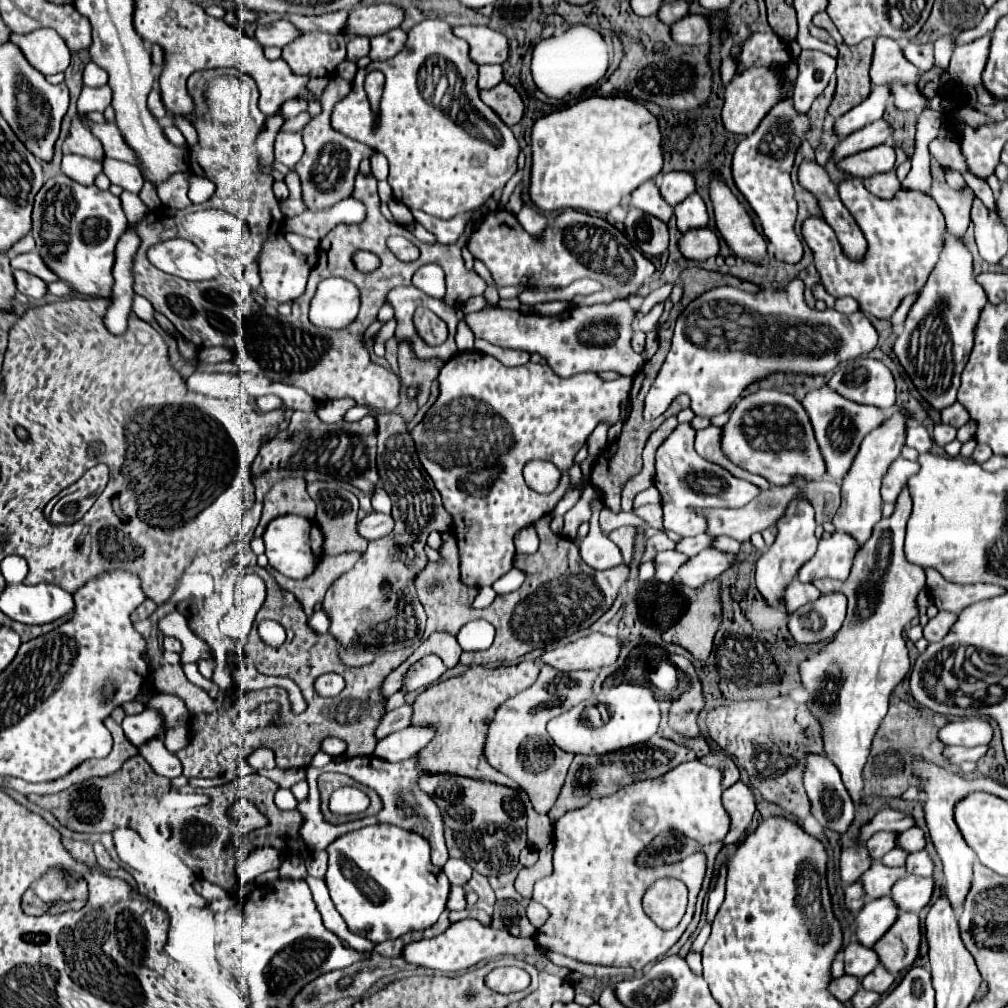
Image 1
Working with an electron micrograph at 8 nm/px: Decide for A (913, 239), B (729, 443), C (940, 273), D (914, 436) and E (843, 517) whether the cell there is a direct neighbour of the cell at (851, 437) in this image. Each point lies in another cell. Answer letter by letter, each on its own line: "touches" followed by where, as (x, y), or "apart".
A: apart
B: touches (814, 437)
C: apart
D: apart
E: touches (860, 446)

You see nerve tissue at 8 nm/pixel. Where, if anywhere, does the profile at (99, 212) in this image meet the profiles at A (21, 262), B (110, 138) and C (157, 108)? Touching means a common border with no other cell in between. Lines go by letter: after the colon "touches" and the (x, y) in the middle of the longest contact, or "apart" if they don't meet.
A: touches (46, 265)
B: apart
C: apart

